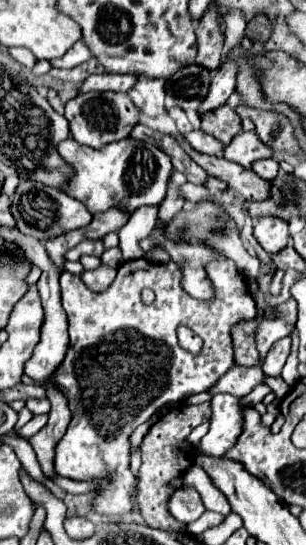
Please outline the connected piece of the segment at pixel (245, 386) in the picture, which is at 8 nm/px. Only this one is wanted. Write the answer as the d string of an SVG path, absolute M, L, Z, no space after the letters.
M235 365L229 373L225 373L218 382L208 391L211 395L227 392L241 399L253 391L255 385L263 383L261 367L241 367Z

